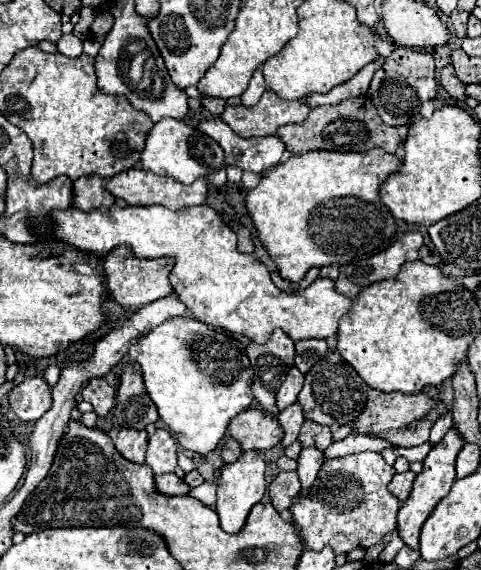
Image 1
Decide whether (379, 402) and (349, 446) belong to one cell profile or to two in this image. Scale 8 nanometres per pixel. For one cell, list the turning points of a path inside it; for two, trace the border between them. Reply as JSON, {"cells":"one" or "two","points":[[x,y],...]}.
{"cells":"two","points":[[333,442],[341,441],[342,439],[348,437],[348,435],[353,435],[356,433],[361,433],[362,435],[380,436]]}

